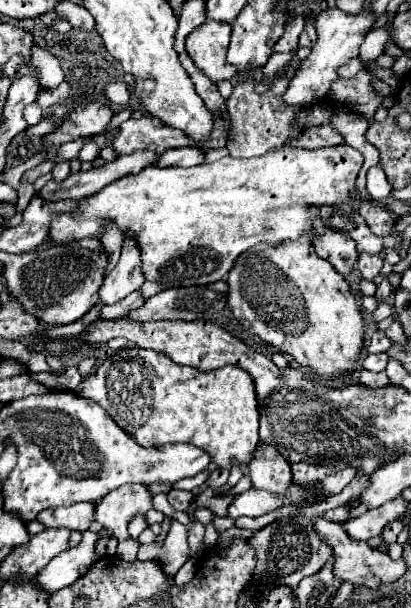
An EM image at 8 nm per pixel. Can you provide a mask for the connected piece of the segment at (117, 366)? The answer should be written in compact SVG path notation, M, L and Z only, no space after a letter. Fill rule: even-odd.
M116 350L78 384L76 394L98 402L144 448L188 442L208 452L212 462L222 470L230 470L232 460L248 464L258 448L254 382L238 366L198 372L174 364L168 356L154 350Z

